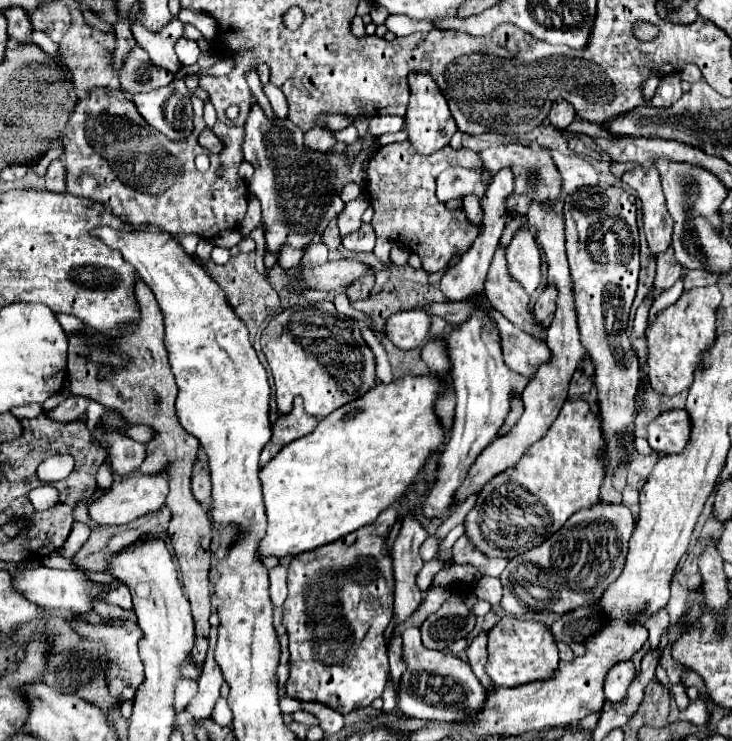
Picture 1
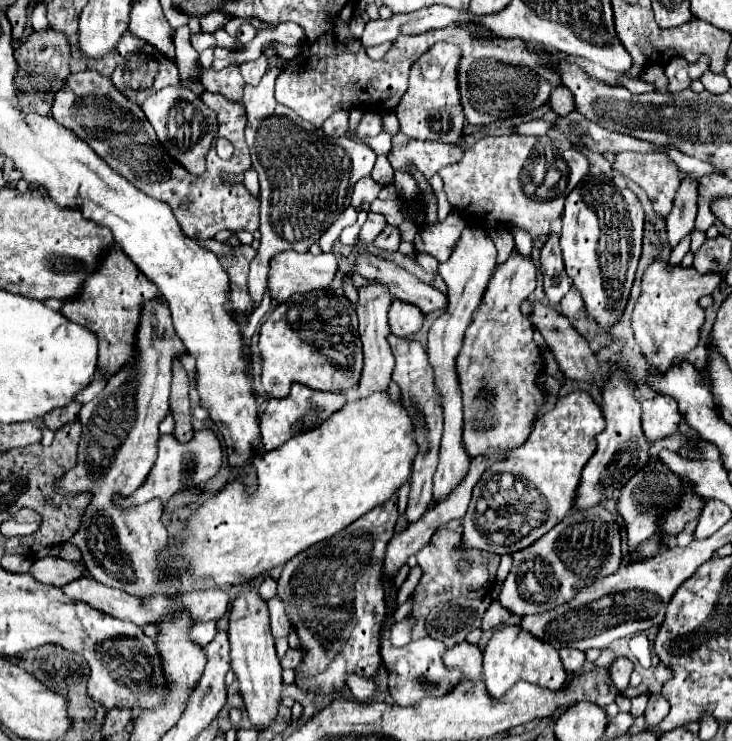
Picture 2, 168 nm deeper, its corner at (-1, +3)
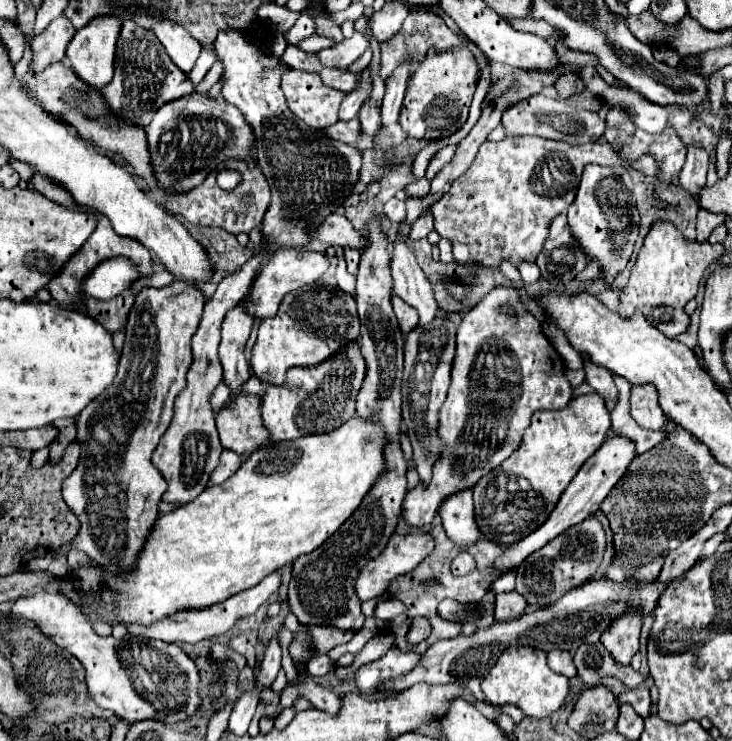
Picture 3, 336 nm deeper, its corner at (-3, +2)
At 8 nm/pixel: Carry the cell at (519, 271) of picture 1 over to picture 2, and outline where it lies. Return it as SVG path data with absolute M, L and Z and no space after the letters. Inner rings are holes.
M517 252L511 258L497 266L491 282L487 286L487 294L483 294L483 302L479 310L475 310L475 318L465 330L461 352L457 354L457 378L461 386L463 398L463 444L469 458L477 458L487 450L513 450L519 448L527 436L531 434L533 422L537 418L539 408L545 404L545 392L539 386L539 376L545 370L541 348L533 342L533 326L521 314L521 300L533 294L537 280L537 270L531 258L523 258Z

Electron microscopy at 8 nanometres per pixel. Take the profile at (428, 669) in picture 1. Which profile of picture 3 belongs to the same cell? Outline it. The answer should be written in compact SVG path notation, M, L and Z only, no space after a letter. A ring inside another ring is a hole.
M393 647L387 651L385 657L359 667L355 673L355 681L357 681L361 695L365 695L365 697L377 695L379 687L385 681L407 675L409 671L413 671L413 667L419 663L419 659L421 659L421 655L415 651L399 651L397 647Z

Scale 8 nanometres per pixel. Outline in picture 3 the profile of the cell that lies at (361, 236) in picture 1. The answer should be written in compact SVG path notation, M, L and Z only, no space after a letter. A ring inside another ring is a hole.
M395 197L393 199L389 199L387 203L385 203L385 207L383 207L383 213L385 213L385 217L389 219L389 221L395 221L395 223L399 223L403 217L405 217L405 203L403 201L397 201Z

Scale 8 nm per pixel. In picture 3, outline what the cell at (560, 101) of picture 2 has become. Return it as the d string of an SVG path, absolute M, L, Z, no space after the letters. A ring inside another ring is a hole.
M565 73L565 75L561 75L561 77L557 79L555 89L557 89L557 95L559 95L559 97L569 99L569 97L581 93L585 87L583 87L581 79L579 79L575 73Z

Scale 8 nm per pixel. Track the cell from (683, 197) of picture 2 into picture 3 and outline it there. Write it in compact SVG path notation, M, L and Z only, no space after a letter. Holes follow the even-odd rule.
M687 149L687 161L679 175L679 187L687 191L693 199L699 197L699 191L705 187L709 155L701 149Z

